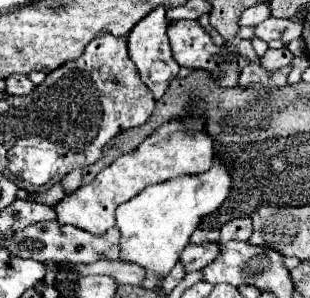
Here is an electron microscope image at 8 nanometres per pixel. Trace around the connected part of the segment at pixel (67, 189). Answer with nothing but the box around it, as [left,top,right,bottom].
[60,170,82,194]

